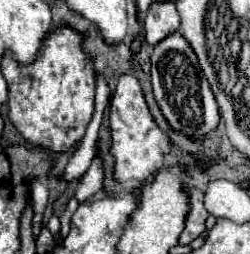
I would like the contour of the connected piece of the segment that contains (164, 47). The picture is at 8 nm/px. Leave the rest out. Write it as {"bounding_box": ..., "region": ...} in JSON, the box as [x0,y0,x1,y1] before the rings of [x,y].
{"bounding_box":[152,31,220,139],"region":[[[178,31],[162,39],[158,45],[154,45],[152,87],[154,87],[154,97],[174,131],[182,131],[194,139],[202,139],[208,131],[216,129],[220,115],[214,93],[200,69],[196,53]]]}

